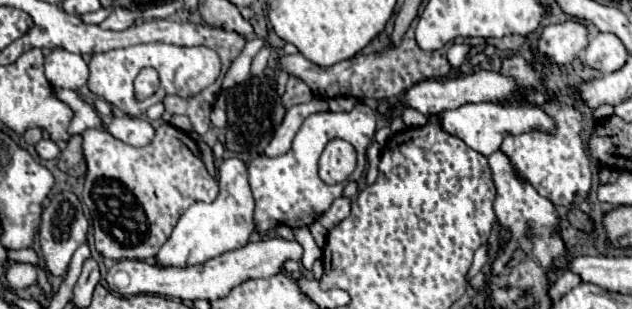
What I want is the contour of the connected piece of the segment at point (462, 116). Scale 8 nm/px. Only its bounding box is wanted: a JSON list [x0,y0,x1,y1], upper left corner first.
[441,103,555,155]

